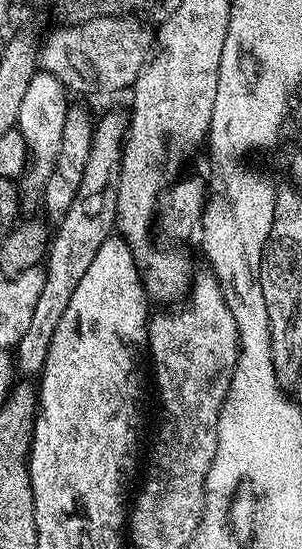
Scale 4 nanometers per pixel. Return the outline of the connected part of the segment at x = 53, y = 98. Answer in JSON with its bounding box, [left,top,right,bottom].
[16,70,70,203]

